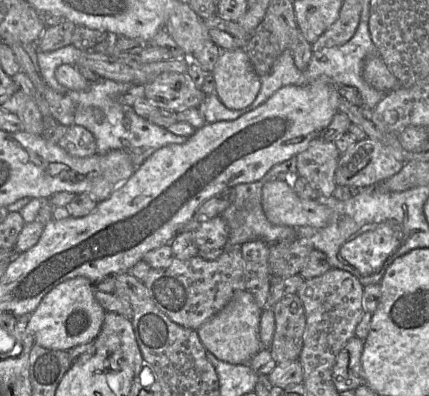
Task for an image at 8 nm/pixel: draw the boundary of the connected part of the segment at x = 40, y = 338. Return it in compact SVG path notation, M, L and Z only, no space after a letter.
M79 276L66 280L51 289L37 308L26 319L27 331L33 336L35 344L52 350L70 350L78 345L92 342L101 331L106 311L95 298L97 284Z

